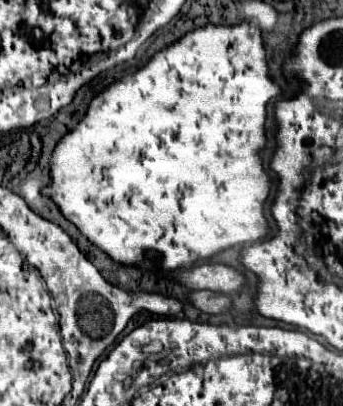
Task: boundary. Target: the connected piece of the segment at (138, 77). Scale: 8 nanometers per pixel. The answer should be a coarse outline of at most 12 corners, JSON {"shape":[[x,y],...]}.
{"shape":[[206,25],[92,99],[50,195],[124,265],[266,235],[281,96]]}

